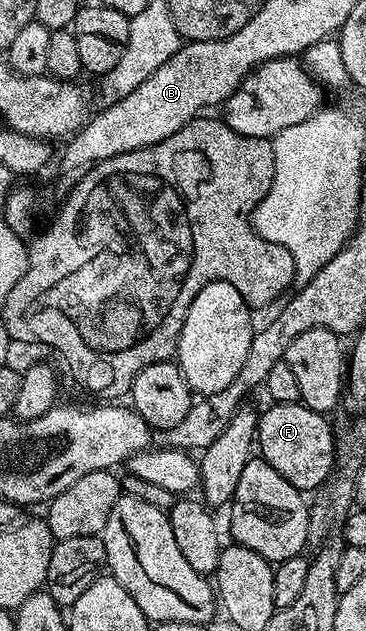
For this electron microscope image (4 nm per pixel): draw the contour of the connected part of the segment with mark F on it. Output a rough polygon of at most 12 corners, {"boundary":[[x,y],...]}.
{"boundary":[[299,402],[258,418],[265,467],[299,490],[336,468],[325,415]]}

